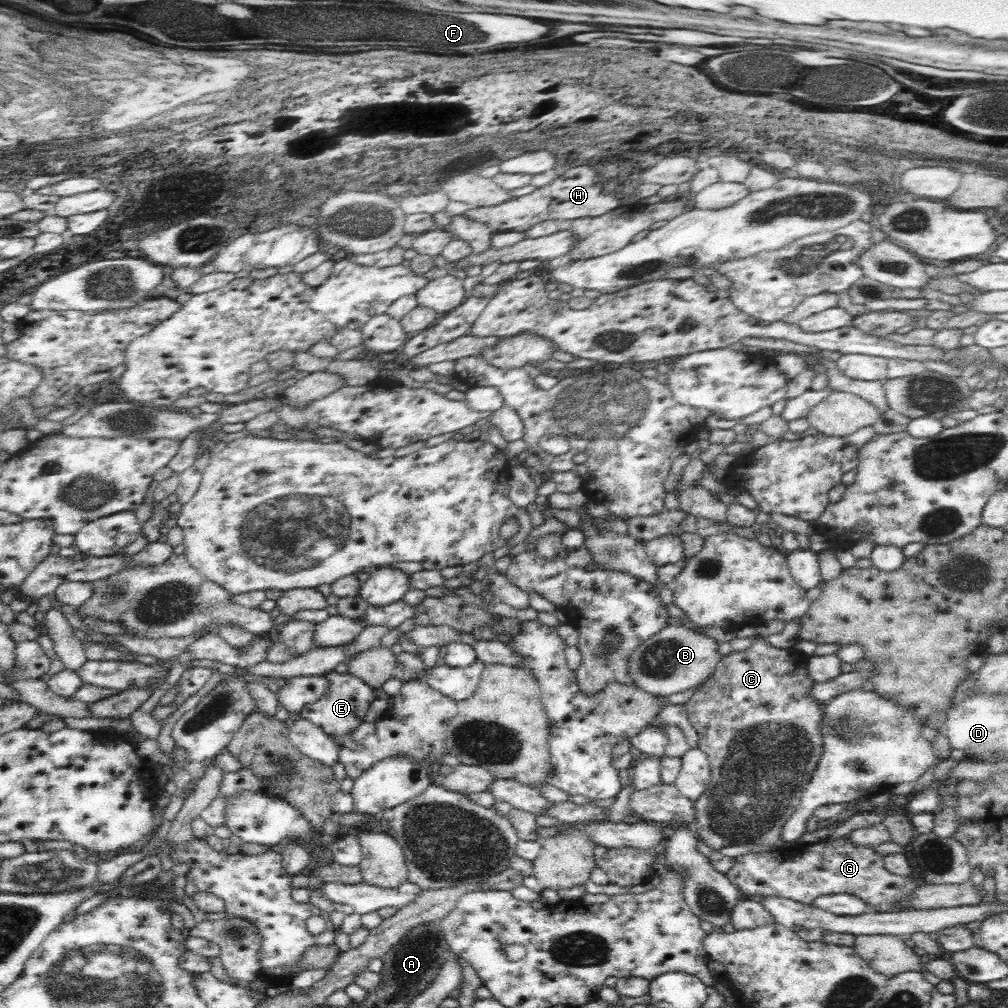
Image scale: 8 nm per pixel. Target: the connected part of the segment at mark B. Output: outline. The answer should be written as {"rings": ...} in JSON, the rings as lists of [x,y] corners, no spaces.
{"rings":[[[668,625],[659,633],[640,642],[626,658],[628,677],[633,686],[650,695],[669,695],[696,688],[714,672],[720,654],[716,651],[717,642],[700,633],[694,633],[686,626]]]}

